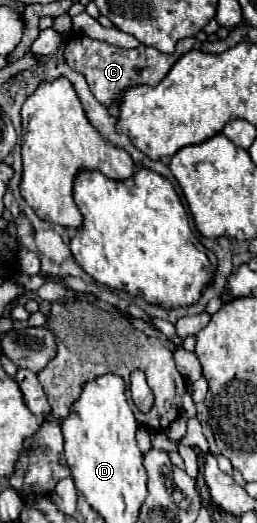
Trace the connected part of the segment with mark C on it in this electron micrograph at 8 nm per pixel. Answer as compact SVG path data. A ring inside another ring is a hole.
M73 35L65 47L65 61L85 75L89 89L97 97L97 101L101 101L105 107L117 107L121 103L121 95L127 89L137 87L137 85L155 87L163 81L163 77L169 73L169 69L181 55L185 55L187 51L193 51L193 49L211 51L211 47L213 47L211 43L199 43L197 39L189 37L189 39L181 39L177 43L175 53L161 53L147 45L139 45L137 49L119 49L115 45L89 39L85 35Z

